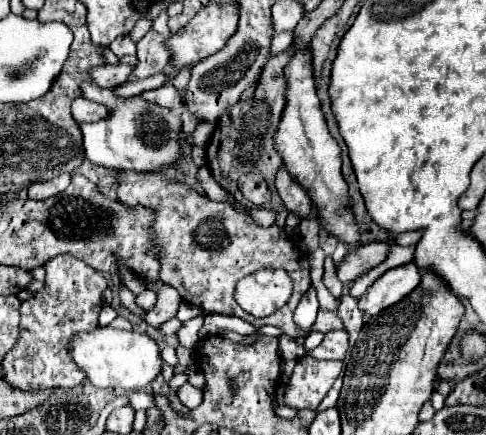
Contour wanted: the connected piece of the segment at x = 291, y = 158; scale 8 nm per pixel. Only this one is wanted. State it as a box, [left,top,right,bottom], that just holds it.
[276,50,360,246]

